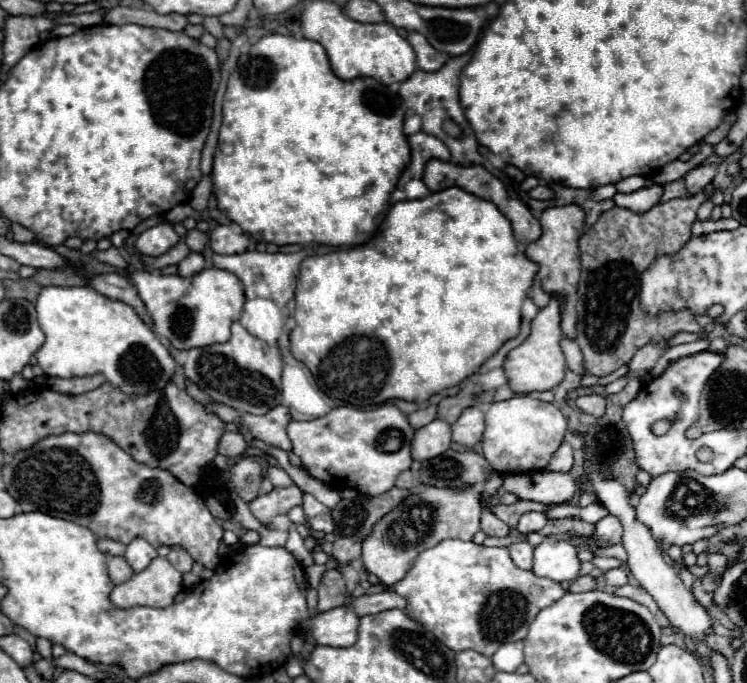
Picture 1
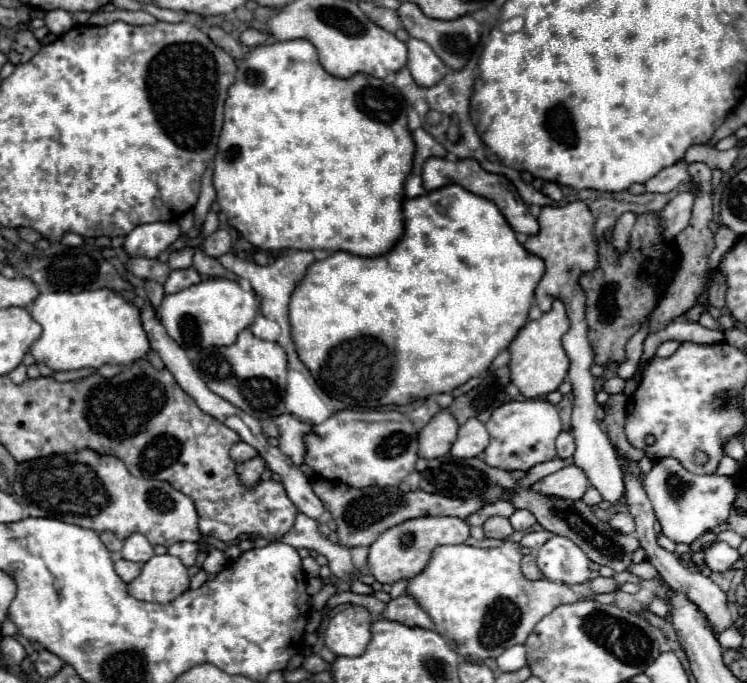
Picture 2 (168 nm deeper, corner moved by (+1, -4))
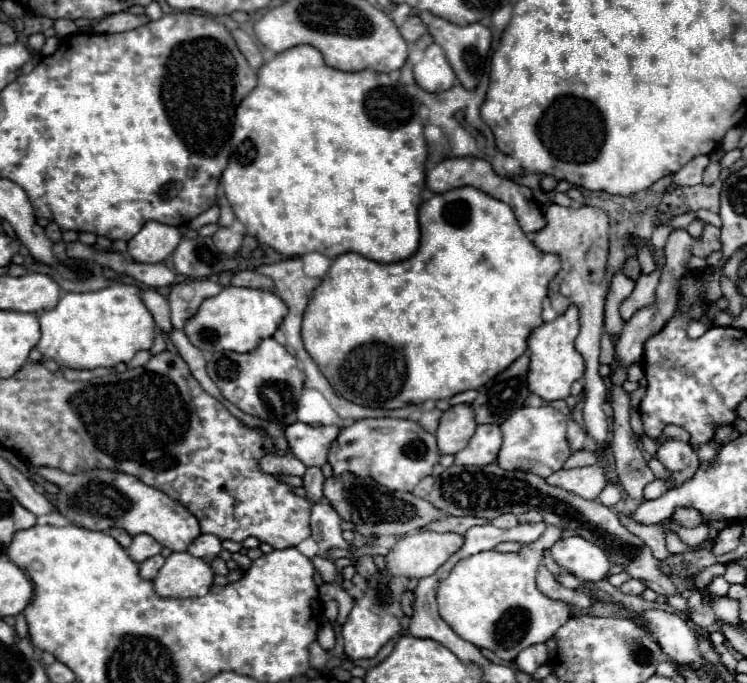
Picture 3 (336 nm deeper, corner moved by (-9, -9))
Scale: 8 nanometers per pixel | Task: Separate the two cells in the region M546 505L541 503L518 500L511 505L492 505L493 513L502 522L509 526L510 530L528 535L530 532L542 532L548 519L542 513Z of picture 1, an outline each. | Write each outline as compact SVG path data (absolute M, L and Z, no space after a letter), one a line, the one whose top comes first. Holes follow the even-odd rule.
M518 500L516 504L511 505L492 505L493 513L498 516L502 522L505 522L509 526L510 530L515 531L519 519L526 512L531 511L544 511L546 505L541 503L530 502L526 500Z
M542 511L526 512L519 519L515 532L528 535L530 532L542 532L548 522Z

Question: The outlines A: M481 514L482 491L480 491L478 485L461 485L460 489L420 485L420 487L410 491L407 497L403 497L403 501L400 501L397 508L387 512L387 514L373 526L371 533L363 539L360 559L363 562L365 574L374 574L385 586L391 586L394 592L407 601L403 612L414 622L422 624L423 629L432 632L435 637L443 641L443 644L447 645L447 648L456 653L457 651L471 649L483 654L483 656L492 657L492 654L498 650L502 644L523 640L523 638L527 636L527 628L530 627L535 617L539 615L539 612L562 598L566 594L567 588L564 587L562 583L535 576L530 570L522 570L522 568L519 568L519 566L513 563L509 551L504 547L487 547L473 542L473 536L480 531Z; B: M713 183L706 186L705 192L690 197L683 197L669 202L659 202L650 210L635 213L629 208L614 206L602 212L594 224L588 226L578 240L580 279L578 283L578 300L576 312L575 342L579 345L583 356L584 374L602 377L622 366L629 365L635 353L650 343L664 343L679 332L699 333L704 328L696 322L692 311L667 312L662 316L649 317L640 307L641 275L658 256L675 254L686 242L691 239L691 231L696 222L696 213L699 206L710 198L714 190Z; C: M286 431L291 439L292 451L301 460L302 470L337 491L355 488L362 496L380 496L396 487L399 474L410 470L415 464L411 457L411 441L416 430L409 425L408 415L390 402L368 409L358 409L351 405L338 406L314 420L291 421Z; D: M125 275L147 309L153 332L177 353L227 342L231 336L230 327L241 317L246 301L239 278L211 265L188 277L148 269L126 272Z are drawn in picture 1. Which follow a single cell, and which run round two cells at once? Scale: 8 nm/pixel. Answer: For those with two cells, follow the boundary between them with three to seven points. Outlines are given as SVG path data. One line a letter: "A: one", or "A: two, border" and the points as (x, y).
A: two, border (471, 541), (457, 538), (442, 539), (422, 551), (392, 587)
B: one
C: one
D: one

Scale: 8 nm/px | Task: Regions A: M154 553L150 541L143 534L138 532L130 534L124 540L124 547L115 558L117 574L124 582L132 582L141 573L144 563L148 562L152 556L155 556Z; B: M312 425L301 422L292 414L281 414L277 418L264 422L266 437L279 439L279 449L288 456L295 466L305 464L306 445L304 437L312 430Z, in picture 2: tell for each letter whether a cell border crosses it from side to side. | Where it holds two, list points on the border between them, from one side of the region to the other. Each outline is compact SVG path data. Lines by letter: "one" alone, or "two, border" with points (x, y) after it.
A: two, border (118, 556), (131, 560), (143, 563)
B: one

